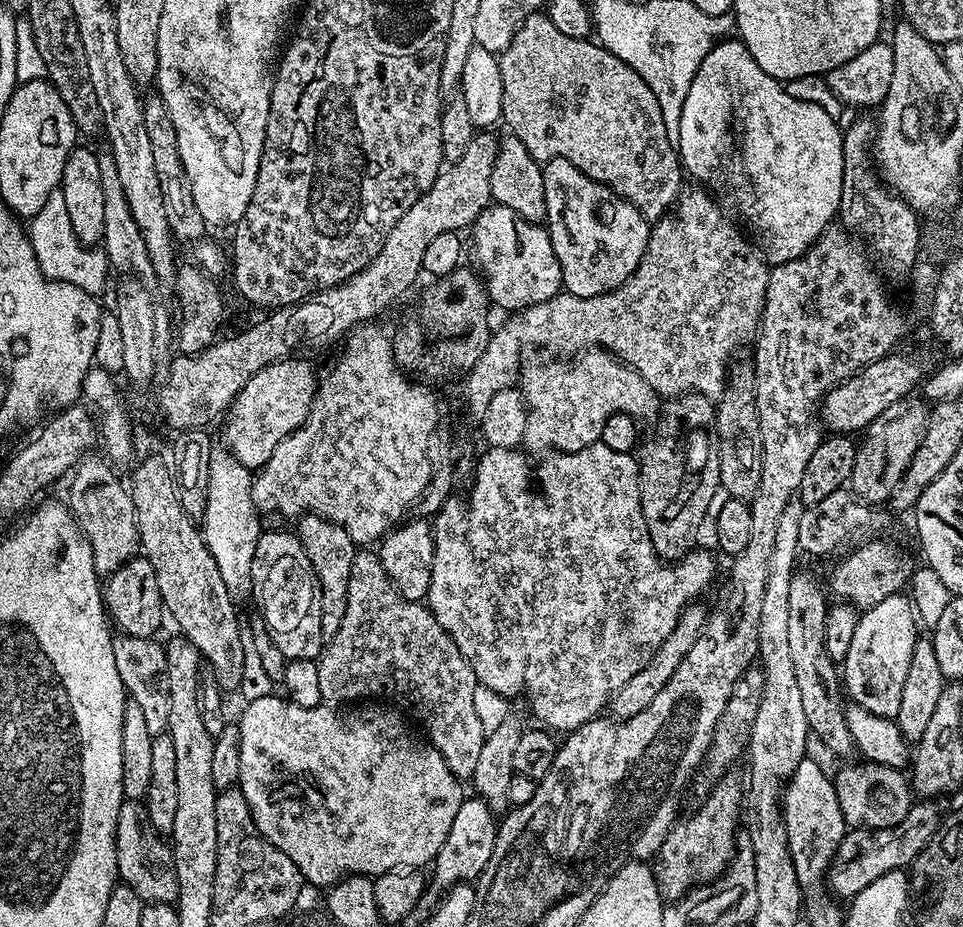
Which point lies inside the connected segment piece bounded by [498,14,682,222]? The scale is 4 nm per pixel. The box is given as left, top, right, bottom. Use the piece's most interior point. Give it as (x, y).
(555, 88)

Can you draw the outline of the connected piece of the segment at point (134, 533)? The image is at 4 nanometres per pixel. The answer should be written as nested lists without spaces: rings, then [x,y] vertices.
[[[92,455],[81,456],[72,468],[67,481],[66,503],[90,542],[97,576],[107,578],[137,555],[140,535],[136,525],[136,507],[132,504],[129,489],[116,477],[117,469],[103,455]]]

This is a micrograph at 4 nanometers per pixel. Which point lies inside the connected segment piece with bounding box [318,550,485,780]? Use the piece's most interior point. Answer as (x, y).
(386, 643)

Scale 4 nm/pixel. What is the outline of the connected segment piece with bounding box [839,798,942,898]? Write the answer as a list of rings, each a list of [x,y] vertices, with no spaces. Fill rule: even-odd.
[[[924,798],[913,803],[912,808],[907,814],[905,823],[907,825],[916,824],[910,827],[902,836],[902,843],[890,840],[880,842],[873,831],[869,829],[849,829],[839,844],[842,848],[842,858],[852,860],[850,864],[842,866],[840,874],[841,897],[851,898],[856,896],[871,882],[877,881],[882,875],[894,871],[907,869],[923,851],[926,845],[934,840],[939,833],[942,823],[942,811],[940,812],[937,804],[930,798]],[[854,844],[860,844],[860,850],[856,850]]]

